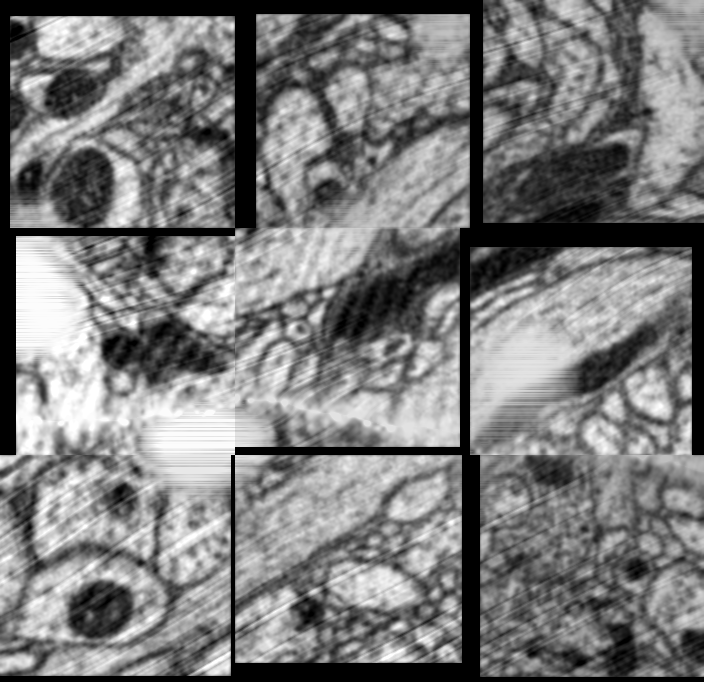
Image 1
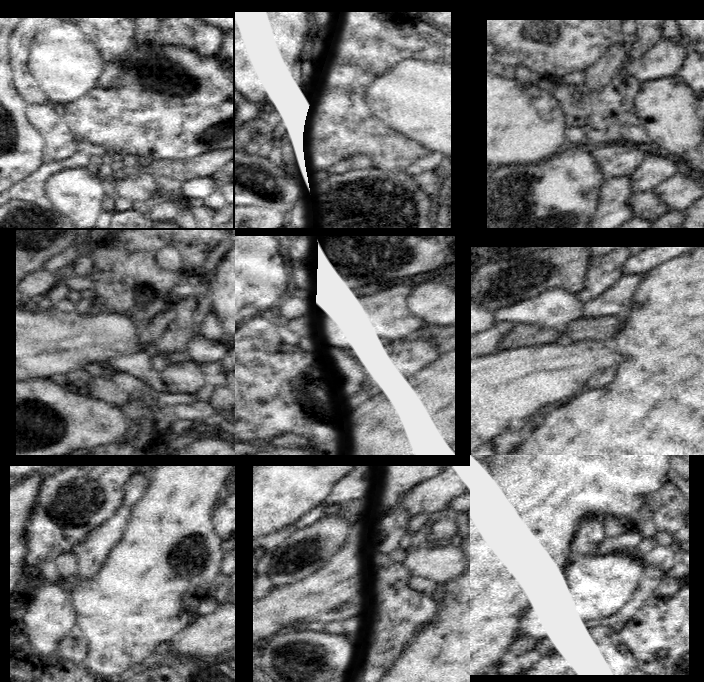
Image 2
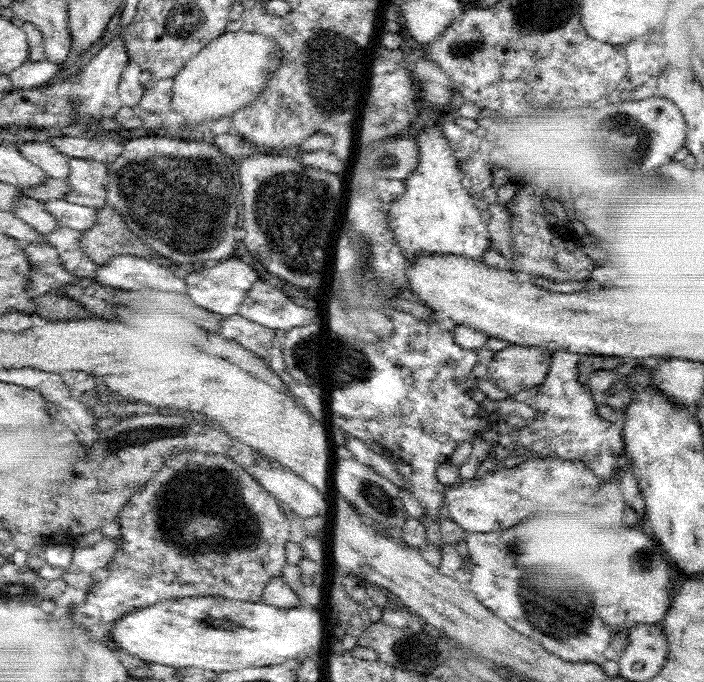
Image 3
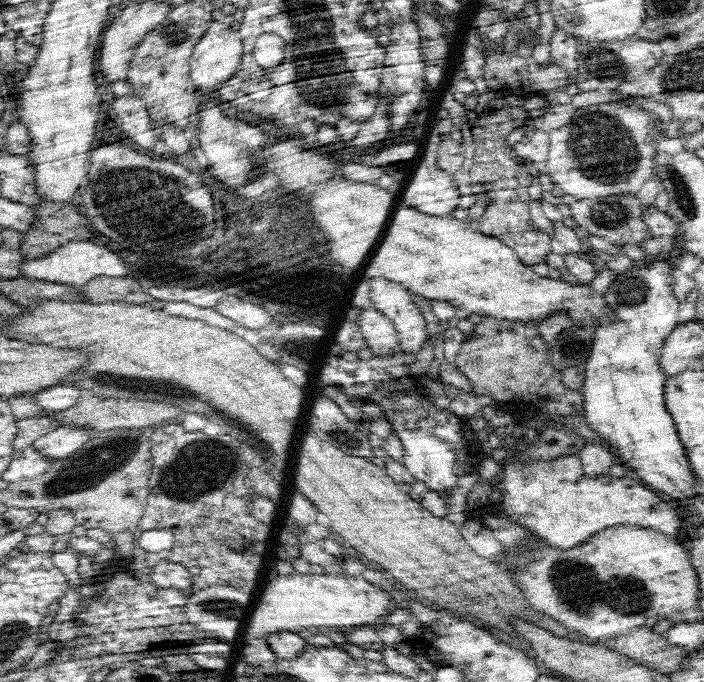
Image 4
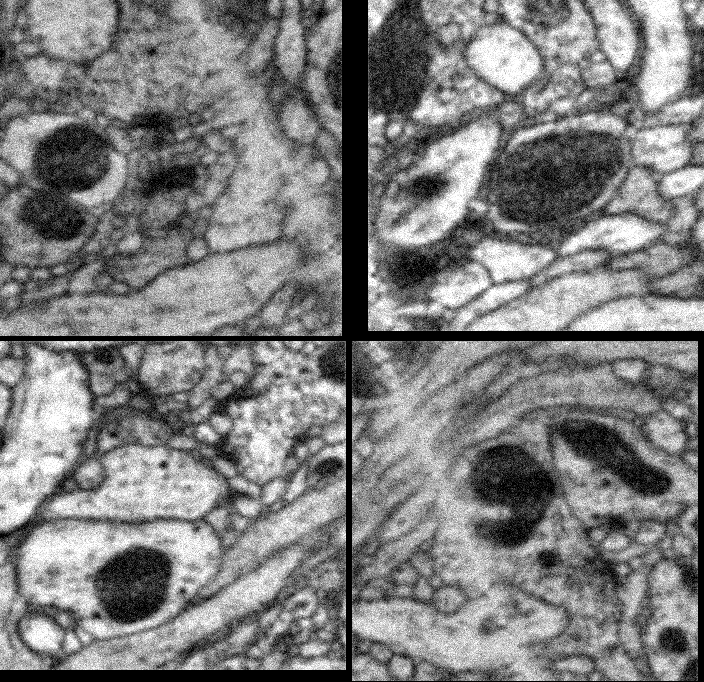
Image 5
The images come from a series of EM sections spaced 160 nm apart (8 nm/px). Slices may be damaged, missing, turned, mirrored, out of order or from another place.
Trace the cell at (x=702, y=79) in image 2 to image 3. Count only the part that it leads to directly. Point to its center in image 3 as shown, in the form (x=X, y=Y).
(x=31, y=75)

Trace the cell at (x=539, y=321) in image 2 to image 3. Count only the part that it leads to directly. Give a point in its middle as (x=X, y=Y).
(x=128, y=272)

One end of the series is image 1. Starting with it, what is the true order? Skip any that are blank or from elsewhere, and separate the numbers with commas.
1, 4, 5, 3, 2

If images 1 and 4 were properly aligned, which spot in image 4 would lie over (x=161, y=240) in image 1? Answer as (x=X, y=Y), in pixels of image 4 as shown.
(x=534, y=205)

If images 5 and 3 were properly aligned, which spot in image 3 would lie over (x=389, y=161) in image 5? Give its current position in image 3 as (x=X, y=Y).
(x=329, y=174)

